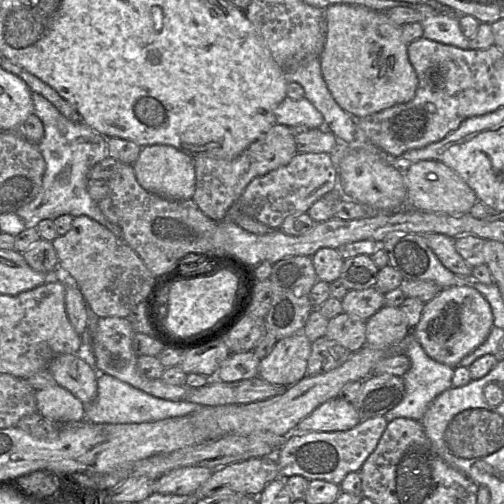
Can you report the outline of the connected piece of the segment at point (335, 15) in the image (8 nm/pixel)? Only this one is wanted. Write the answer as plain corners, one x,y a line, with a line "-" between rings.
332,4
324,12
325,44
320,55
321,71
330,93
343,110
354,118
362,118
414,97
418,79
408,58
401,26
392,23
383,12
365,6

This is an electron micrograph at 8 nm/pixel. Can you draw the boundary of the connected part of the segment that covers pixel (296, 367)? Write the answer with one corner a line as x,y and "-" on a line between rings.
303,331
277,340
272,350
260,360
258,376
279,386
295,384
307,375
311,345

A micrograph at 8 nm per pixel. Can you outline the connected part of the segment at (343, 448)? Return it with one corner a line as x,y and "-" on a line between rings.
377,416
363,419
347,431
295,431
285,438
285,443
275,453
279,477
287,479
292,475
301,475
309,481
322,479
340,486
348,473
361,469
366,459
377,447
388,423
385,416

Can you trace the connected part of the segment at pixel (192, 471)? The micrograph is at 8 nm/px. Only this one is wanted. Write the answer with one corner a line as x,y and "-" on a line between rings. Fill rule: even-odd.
201,466
174,469
153,482
153,493
193,494
212,474
213,470

